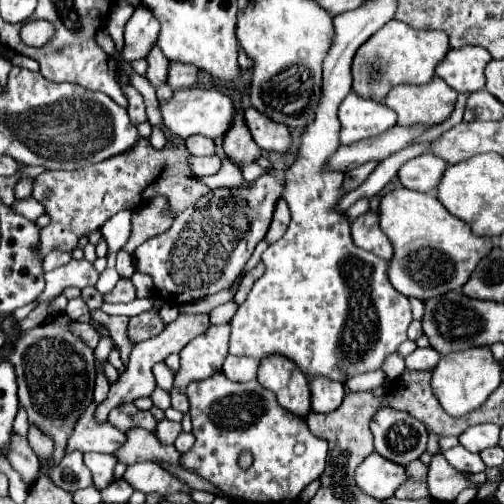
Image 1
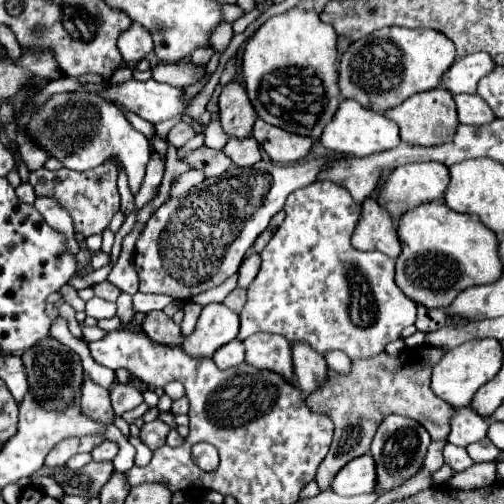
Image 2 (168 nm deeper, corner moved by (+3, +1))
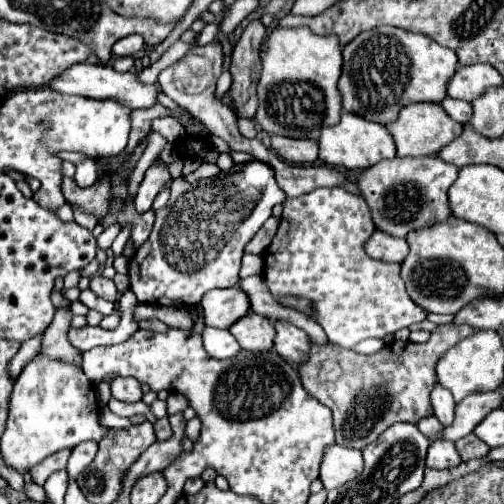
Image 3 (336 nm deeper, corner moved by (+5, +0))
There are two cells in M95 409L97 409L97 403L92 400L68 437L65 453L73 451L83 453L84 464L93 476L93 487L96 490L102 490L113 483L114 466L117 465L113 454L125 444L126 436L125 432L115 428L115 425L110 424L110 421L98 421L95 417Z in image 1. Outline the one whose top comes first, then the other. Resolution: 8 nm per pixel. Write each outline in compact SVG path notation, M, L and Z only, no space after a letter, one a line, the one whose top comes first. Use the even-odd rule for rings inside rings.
M92 400L68 437L65 453L78 451L83 454L97 452L113 455L125 444L125 432L115 428L110 421L98 421L95 409L97 403Z
M97 452L83 454L83 461L93 476L93 487L102 490L113 483L114 466L117 465L113 455Z

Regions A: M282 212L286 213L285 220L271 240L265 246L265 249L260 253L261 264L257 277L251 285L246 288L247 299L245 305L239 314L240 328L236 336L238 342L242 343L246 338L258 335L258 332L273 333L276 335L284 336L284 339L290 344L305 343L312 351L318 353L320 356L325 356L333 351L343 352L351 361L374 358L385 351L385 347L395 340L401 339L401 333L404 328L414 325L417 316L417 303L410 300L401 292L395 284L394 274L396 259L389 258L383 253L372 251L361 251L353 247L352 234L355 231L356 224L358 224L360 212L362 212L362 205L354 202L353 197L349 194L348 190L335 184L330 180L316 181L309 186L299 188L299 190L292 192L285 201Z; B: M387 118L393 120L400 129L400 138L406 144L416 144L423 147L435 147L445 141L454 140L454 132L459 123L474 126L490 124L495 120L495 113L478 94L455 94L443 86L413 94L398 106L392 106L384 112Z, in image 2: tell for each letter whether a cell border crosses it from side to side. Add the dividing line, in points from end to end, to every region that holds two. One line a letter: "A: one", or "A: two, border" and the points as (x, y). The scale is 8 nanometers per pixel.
A: one
B: two, border (453, 95), (456, 109), (459, 122)

